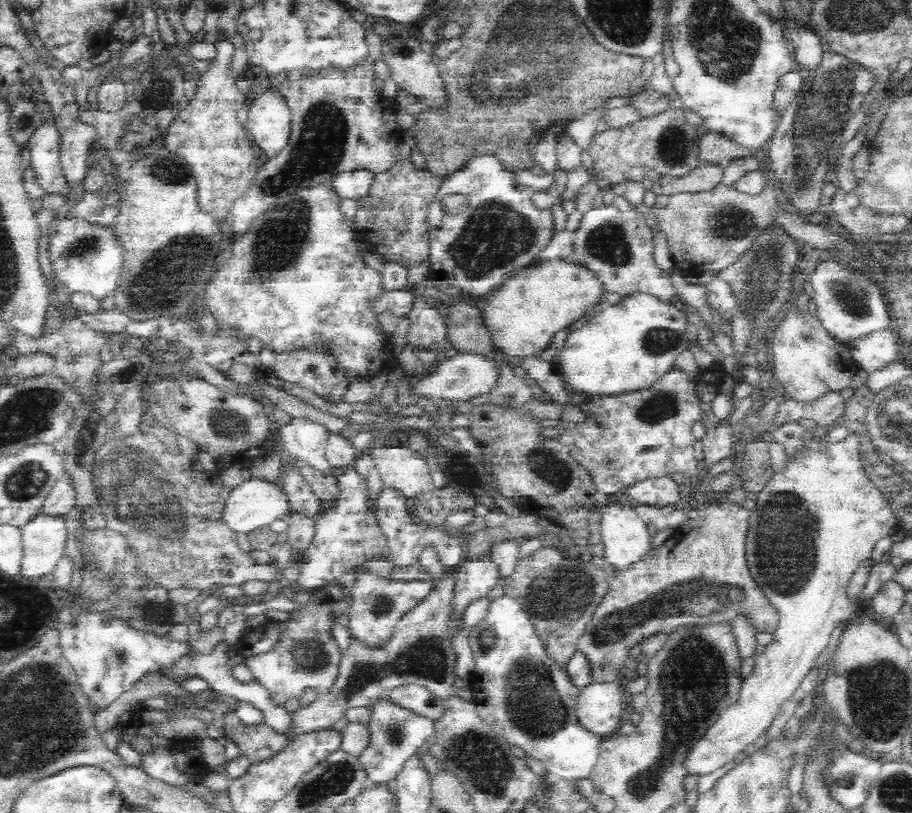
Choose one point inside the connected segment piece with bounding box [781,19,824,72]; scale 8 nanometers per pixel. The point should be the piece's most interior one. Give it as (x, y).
(807, 47)

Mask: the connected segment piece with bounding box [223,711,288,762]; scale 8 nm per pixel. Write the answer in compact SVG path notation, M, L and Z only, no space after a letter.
M234 711L224 714L223 720L225 737L233 740L239 752L253 762L274 756L288 742L283 734L262 721L244 726Z

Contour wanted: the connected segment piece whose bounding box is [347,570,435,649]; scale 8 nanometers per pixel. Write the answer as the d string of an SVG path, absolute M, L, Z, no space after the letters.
M360 570L354 584L347 594L351 604L348 608L349 633L356 636L367 648L383 648L390 640L395 624L420 602L424 602L434 588L435 580L396 581L396 579L381 578L370 570Z

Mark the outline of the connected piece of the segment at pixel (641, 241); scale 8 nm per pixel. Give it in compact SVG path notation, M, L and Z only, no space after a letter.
M613 204L591 208L583 214L575 230L574 263L591 270L602 283L604 292L621 297L636 293L655 296L666 303L680 304L672 284L671 270L664 270L654 261L654 234L646 224L644 213L635 210L620 212Z

